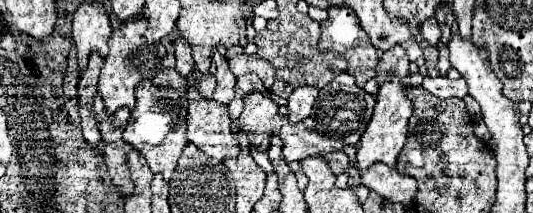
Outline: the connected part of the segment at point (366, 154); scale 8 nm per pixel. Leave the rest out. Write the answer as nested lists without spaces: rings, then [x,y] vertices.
[[[391,78],[383,82],[375,96],[375,110],[373,110],[371,122],[367,124],[359,142],[359,150],[357,150],[359,172],[365,172],[375,162],[383,162],[391,168],[397,166],[397,156],[403,150],[405,140],[407,140],[407,122],[411,118],[411,112],[413,112],[413,106],[411,106],[411,100],[405,96],[405,86],[401,84],[401,80]]]

